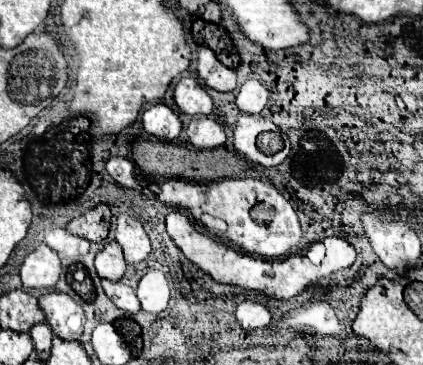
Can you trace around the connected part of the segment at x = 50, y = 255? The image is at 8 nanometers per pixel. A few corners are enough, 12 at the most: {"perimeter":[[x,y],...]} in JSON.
{"perimeter":[[40,244],[22,262],[24,288],[54,288],[58,254]]}

